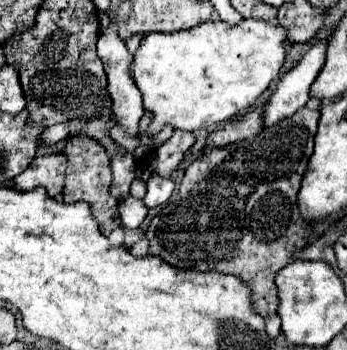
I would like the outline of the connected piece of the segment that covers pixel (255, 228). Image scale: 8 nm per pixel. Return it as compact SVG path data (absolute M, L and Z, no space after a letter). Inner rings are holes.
M306 106L300 108L294 116L286 118L286 120L280 120L278 124L274 124L272 128L264 128L256 138L250 138L250 140L240 140L240 142L234 142L232 146L222 146L222 148L212 148L208 154L196 158L184 172L184 178L180 182L180 188L178 188L178 198L168 202L166 208L162 208L160 214L156 214L150 222L150 226L146 228L146 238L148 238L148 254L150 256L158 256L162 258L164 262L176 266L176 268L194 268L194 270L218 270L222 274L232 274L236 278L240 278L252 292L252 306L256 308L256 312L260 316L268 316L268 314L276 314L276 308L278 308L278 288L274 284L274 278L276 274L288 264L292 262L292 254L294 250L300 250L308 244L310 240L310 234L312 234L312 226L310 222L302 220L300 218L300 212L298 212L298 204L296 204L296 194L300 190L300 182L302 182L302 174L306 170L306 164L312 156L312 150L314 150L314 136L316 136L316 128L318 128L318 118L320 114L316 110L308 110Z

